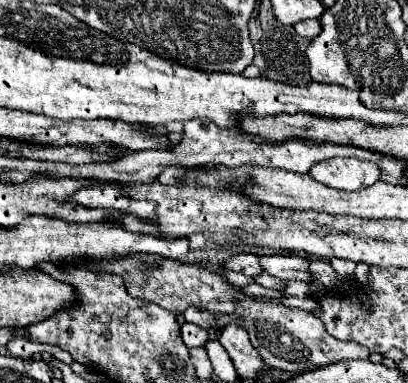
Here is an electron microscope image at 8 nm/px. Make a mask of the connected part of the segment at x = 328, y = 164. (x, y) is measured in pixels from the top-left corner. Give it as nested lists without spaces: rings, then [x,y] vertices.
[[[328,158],[314,164],[308,174],[328,188],[346,192],[362,190],[380,180],[380,170],[376,170],[376,166],[356,158]]]

